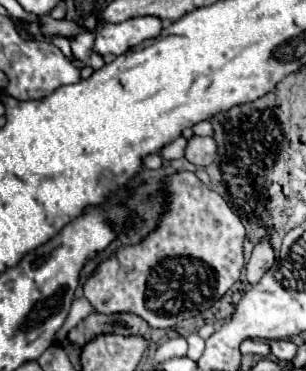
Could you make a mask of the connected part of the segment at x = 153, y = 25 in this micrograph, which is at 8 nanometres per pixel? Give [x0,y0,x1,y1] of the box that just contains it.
[95,16,163,54]

